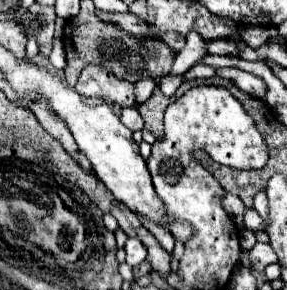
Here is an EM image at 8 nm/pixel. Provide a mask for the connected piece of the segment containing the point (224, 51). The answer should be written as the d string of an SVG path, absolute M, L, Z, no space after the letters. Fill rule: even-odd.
M214 39L214 43L206 43L206 49L210 55L238 55L238 49L228 39Z

